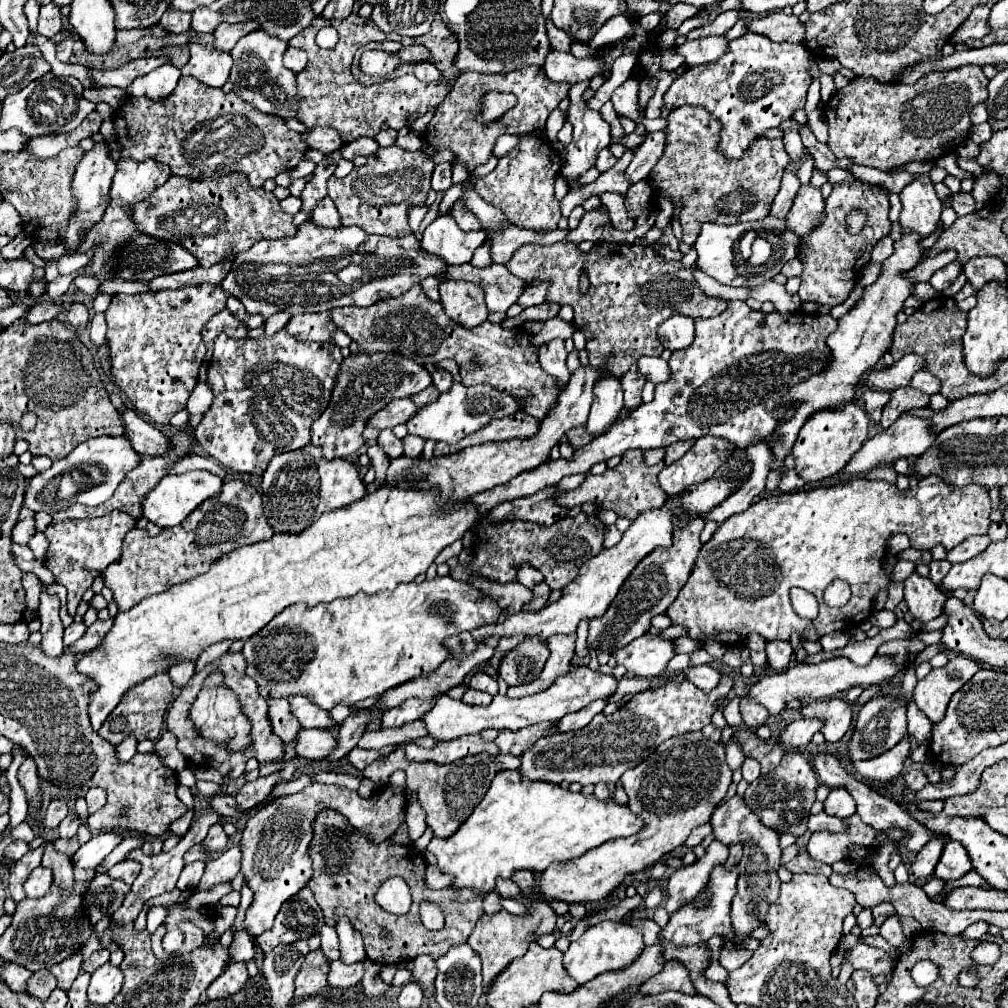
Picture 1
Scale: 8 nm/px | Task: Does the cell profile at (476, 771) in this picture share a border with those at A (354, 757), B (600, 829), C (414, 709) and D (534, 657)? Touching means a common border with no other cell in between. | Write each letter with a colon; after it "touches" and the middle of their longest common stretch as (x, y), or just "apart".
A: touches (371, 763)
B: touches (476, 804)
C: apart
D: apart

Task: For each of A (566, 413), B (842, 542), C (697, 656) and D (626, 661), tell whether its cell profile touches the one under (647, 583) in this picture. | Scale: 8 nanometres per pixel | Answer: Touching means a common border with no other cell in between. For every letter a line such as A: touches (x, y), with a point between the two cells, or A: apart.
A: apart
B: touches (686, 580)
C: apart
D: touches (627, 643)

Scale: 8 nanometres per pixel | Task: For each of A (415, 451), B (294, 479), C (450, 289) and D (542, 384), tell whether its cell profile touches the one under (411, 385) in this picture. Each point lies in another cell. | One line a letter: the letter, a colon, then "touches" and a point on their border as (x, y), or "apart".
A: apart
B: touches (324, 456)
C: apart
D: touches (400, 354)

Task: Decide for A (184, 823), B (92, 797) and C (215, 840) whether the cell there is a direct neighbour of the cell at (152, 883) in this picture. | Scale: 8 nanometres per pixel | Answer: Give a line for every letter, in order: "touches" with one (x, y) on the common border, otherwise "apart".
A: touches (190, 827)
B: apart
C: touches (208, 829)

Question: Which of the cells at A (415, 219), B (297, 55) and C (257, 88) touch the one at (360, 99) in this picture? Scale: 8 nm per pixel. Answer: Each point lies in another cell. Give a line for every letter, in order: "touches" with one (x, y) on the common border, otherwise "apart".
A: apart
B: touches (306, 55)
C: touches (295, 95)

